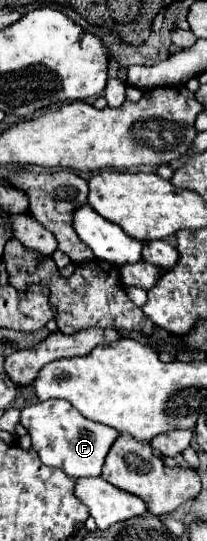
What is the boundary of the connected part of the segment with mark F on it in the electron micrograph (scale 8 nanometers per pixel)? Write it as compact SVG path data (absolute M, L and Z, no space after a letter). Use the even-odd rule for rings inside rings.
M50 399L24 407L19 422L30 433L32 447L38 451L42 463L62 469L70 477L98 477L112 443L120 435L108 425L82 417L82 413L64 399Z

